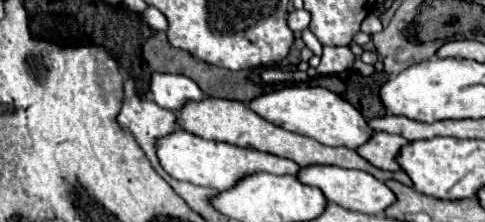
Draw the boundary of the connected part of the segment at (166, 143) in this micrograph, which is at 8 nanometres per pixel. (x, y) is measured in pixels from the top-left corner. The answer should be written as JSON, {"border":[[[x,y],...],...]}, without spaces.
{"border":[[[176,131],[176,133],[170,133],[168,137],[160,137],[160,141],[156,141],[156,155],[160,165],[170,177],[190,181],[194,185],[210,187],[216,191],[234,187],[248,173],[266,171],[276,175],[296,175],[300,171],[300,167],[290,159],[282,159],[258,149],[238,147],[238,145],[220,143],[220,141],[208,141],[186,131]]]}

